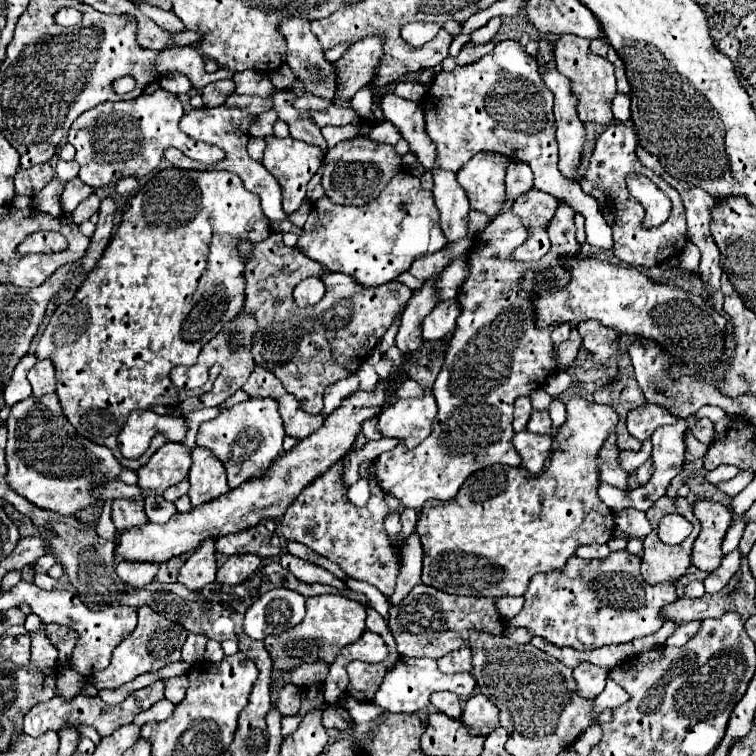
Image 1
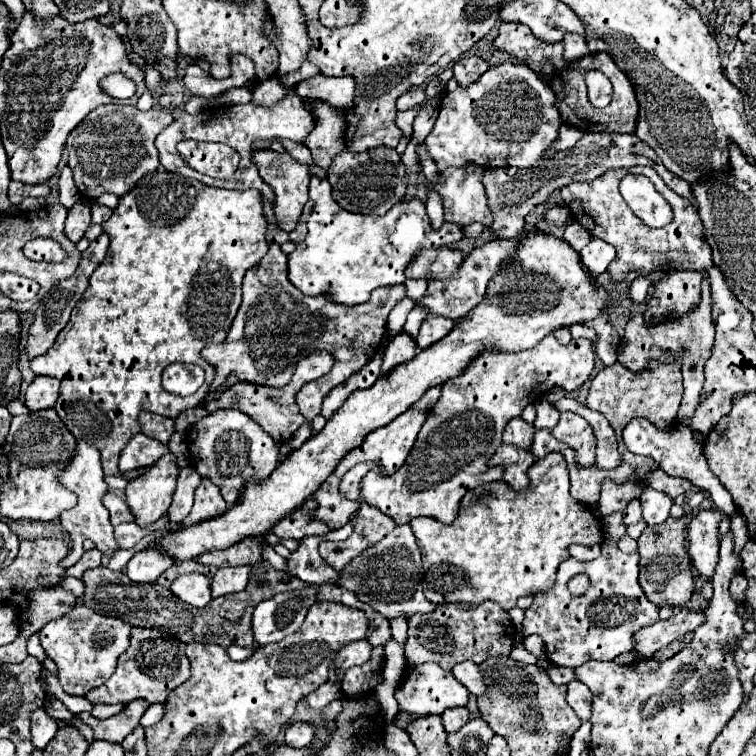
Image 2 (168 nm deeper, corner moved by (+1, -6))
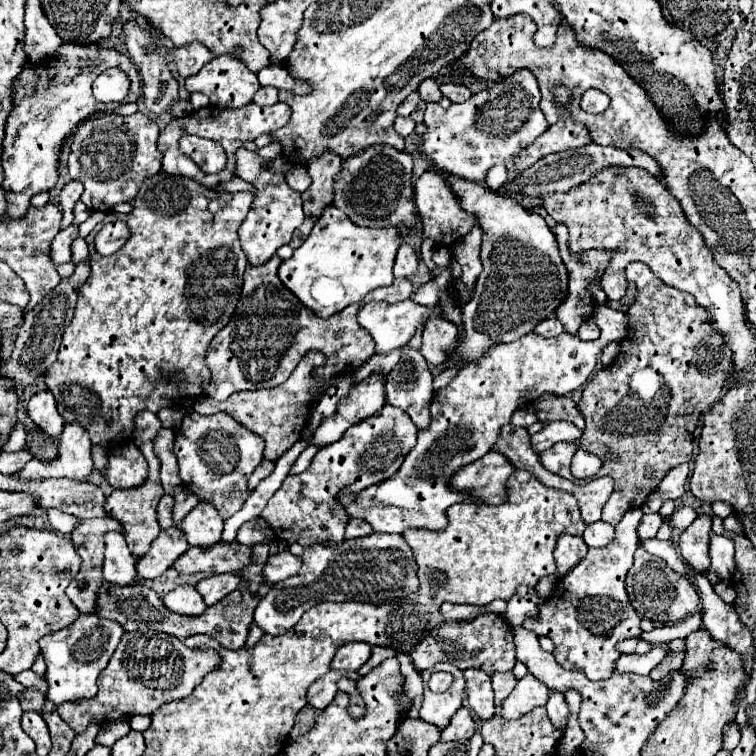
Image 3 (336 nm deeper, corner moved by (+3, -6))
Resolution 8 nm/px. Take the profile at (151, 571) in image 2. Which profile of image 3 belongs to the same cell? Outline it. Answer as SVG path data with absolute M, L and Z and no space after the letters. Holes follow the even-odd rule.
M177 526L161 530L149 548L149 554L137 560L137 574L141 578L157 578L167 568L171 568L171 564L187 550L189 544L183 530L179 530Z

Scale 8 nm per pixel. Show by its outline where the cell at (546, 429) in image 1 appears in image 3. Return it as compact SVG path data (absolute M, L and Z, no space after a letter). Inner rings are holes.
M639 262L627 266L627 278L637 284L639 296L627 310L627 336L621 340L621 350L617 358L597 376L593 376L581 392L577 408L585 418L585 430L577 444L559 442L551 450L539 454L545 470L567 478L579 486L585 486L601 476L613 478L615 492L603 508L603 522L609 522L611 526L617 526L617 522L629 508L643 506L647 498L657 492L659 482L671 468L691 462L695 448L693 432L699 426L699 416L719 400L725 380L729 378L729 372L733 368L733 352L727 348L723 334L719 334L711 326L707 310L703 310L695 302L693 294L663 286L663 282L659 282L655 274L651 274L651 270ZM577 448L589 450L591 454L601 458L603 466L595 476L579 480L571 474L571 458L575 456Z

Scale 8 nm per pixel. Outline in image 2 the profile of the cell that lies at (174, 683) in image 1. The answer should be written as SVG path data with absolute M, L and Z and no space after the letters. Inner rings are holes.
M163 702L163 704L151 704L149 710L147 710L147 714L141 718L141 726L147 728L147 726L157 724L163 718L165 710L167 710L167 702Z

